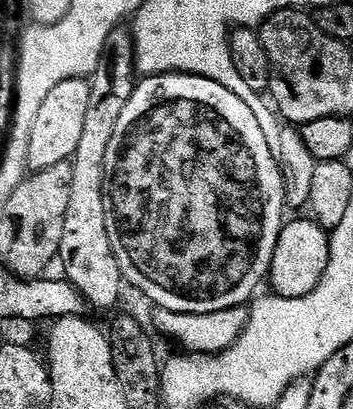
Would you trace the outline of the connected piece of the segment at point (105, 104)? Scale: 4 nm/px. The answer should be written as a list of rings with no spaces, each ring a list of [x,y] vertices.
[[[120,27],[108,38],[102,64],[90,80],[92,106],[88,106],[84,135],[80,137],[80,146],[76,146],[72,161],[72,202],[68,202],[60,253],[60,264],[66,267],[65,279],[76,286],[91,309],[116,307],[124,289],[122,271],[116,262],[116,254],[112,254],[112,242],[108,242],[104,162],[108,158],[112,134],[116,134],[116,122],[120,122],[120,114],[124,114],[124,106],[128,106],[128,98],[132,98],[135,87],[134,38],[125,27]]]

